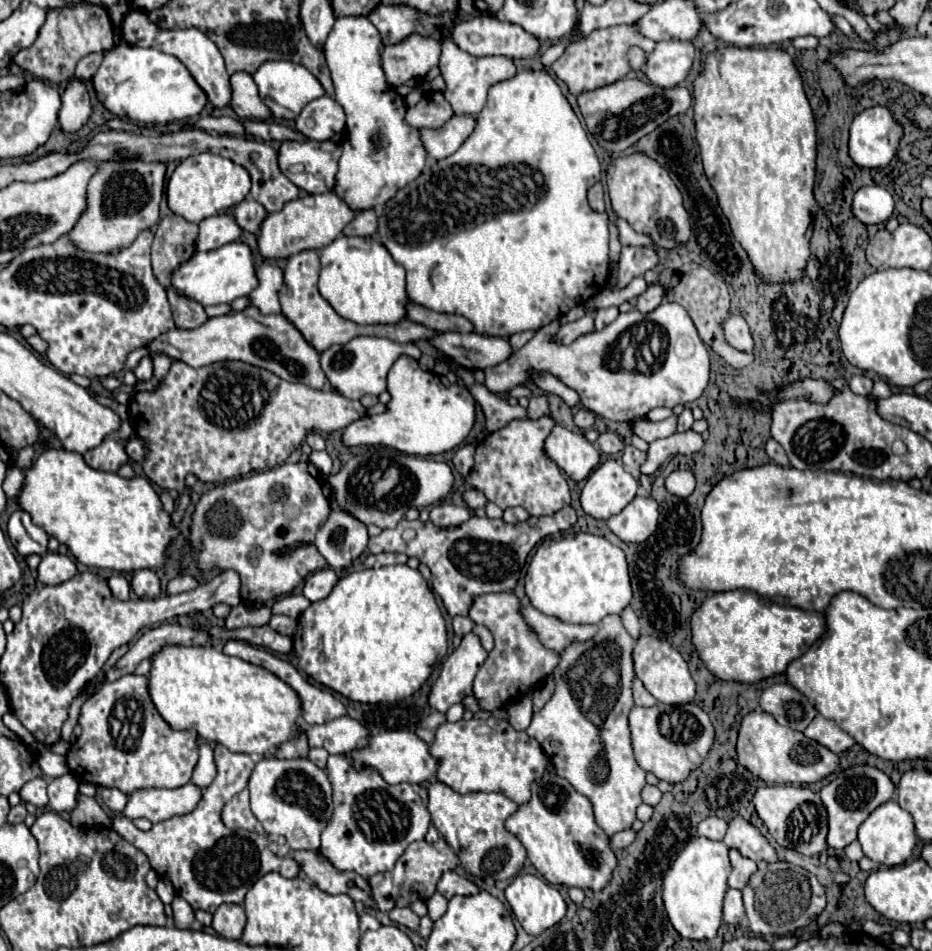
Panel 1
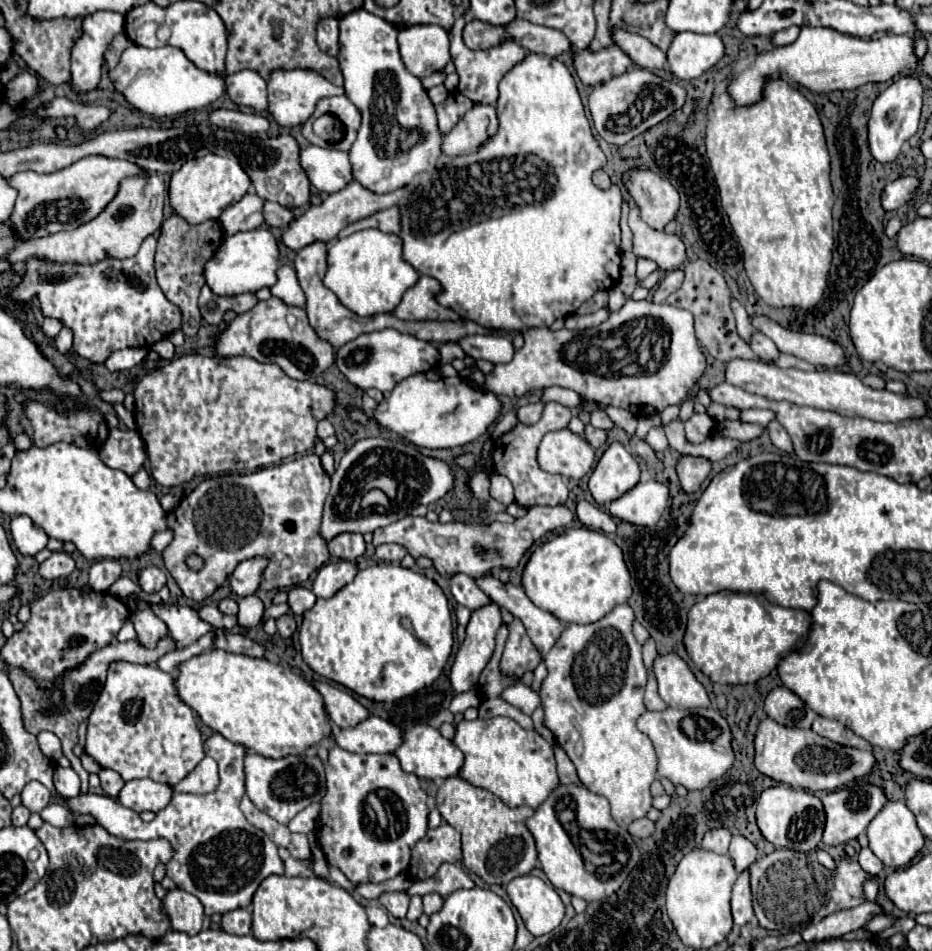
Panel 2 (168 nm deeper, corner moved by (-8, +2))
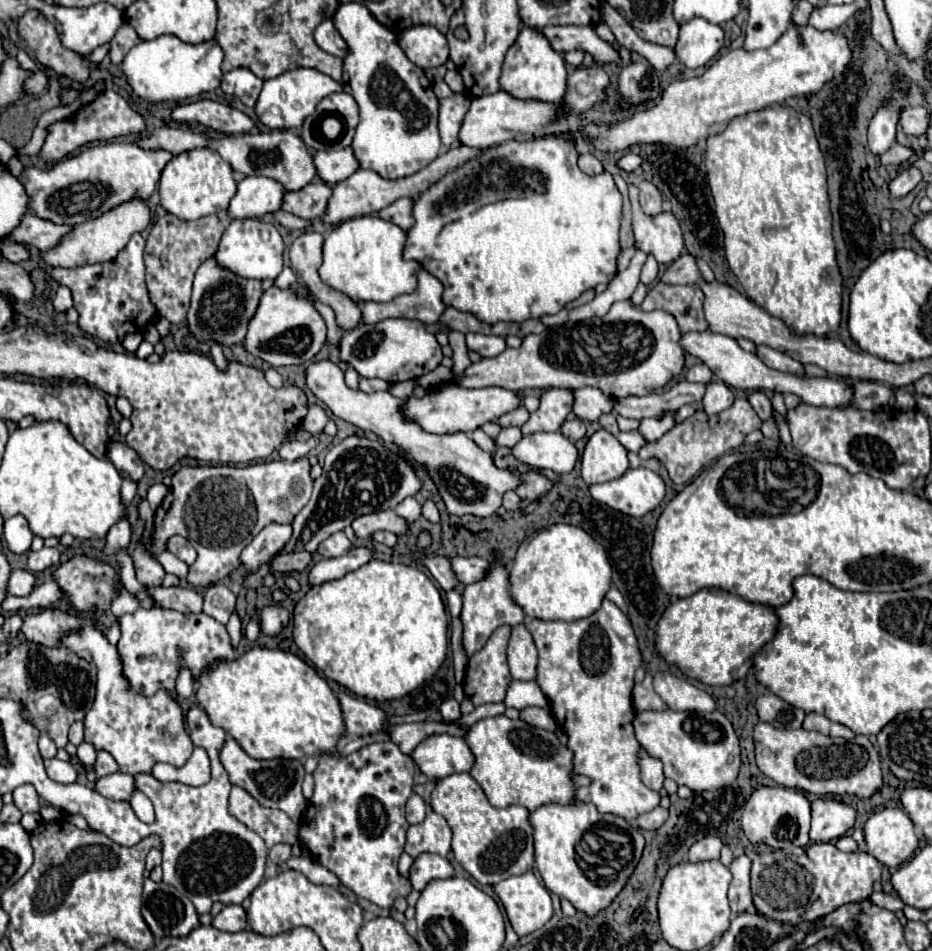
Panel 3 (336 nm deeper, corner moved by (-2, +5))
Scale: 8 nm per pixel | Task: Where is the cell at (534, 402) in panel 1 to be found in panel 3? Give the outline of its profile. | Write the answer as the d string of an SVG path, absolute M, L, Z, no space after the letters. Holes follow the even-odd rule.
M520 406L520 408L516 408L514 412L508 412L508 414L504 414L504 416L500 416L498 420L496 420L496 424L500 424L502 428L506 428L506 426L522 426L526 420L528 420L528 410L524 408L524 406Z

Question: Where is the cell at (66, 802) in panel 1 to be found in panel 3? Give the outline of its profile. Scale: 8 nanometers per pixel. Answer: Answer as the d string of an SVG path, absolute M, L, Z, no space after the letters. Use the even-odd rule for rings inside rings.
M50 758L50 760L44 760L44 766L46 766L46 772L48 772L48 776L52 780L62 782L62 784L76 782L76 770L72 768L70 762L62 762L58 758Z

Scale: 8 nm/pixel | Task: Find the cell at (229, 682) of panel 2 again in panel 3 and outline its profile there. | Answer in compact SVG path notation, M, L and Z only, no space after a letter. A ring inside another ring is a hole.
M252 648L236 660L214 664L214 668L210 668L210 672L204 672L198 680L198 704L206 708L206 714L210 716L210 720L214 720L214 724L218 724L218 728L224 728L230 736L234 736L234 740L248 756L262 760L302 760L306 756L316 756L318 752L334 754L338 740L344 736L344 716L336 694L312 666L290 652Z

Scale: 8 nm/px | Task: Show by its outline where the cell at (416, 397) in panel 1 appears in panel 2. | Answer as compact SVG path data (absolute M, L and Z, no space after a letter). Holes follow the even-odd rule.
M416 373L402 379L376 409L374 419L384 429L408 439L426 449L452 449L478 439L492 425L500 411L500 401L494 393L472 387L462 377L446 377L430 381L426 373Z

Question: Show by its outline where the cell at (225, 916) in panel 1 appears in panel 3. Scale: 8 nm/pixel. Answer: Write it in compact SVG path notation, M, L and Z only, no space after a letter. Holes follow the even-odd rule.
M230 904L226 906L212 922L214 928L224 930L224 932L240 932L248 928L248 920L246 920L246 910L242 906Z

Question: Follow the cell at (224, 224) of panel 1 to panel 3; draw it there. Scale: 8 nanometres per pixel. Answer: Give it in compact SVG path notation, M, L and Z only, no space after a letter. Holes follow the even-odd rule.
M244 176L236 196L230 200L232 218L256 218L276 212L284 200L284 186L268 176Z

